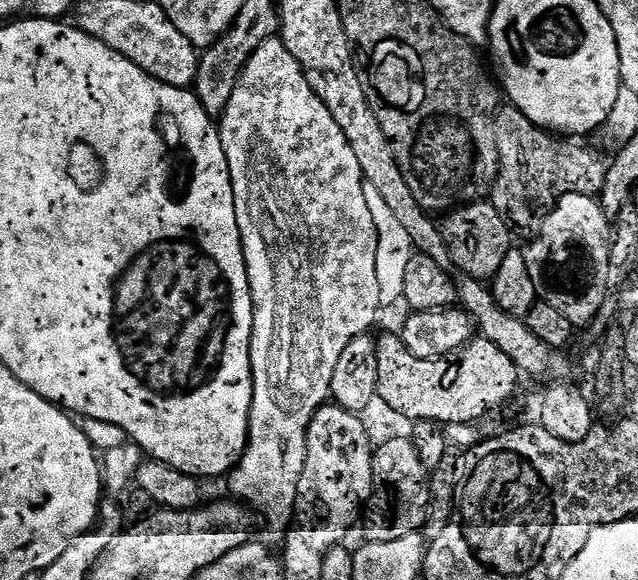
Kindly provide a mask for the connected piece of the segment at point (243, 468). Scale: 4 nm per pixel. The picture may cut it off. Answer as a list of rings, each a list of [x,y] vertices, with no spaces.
[[[274,38],[263,42],[253,56],[247,61],[240,76],[237,88],[231,94],[230,104],[219,120],[219,131],[223,150],[227,154],[227,166],[231,174],[231,186],[235,194],[235,218],[241,235],[241,245],[247,266],[247,278],[251,286],[253,299],[253,333],[251,334],[251,370],[253,371],[253,397],[251,398],[251,414],[249,415],[249,442],[240,460],[228,473],[230,497],[244,502],[254,513],[265,515],[264,539],[270,545],[280,545],[286,532],[293,524],[293,509],[297,506],[299,478],[303,474],[303,466],[307,462],[307,430],[311,426],[311,418],[330,399],[331,374],[335,374],[335,366],[339,363],[343,350],[355,338],[366,335],[369,327],[377,320],[377,311],[382,311],[379,302],[379,278],[375,278],[375,254],[377,253],[377,231],[375,218],[371,218],[371,209],[365,197],[365,181],[361,174],[359,158],[355,158],[355,150],[347,142],[345,132],[331,116],[331,110],[311,90],[305,72],[293,57],[284,40]]]

